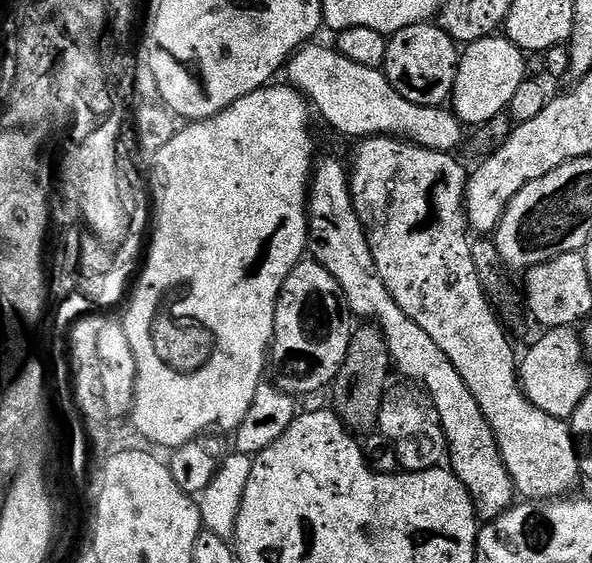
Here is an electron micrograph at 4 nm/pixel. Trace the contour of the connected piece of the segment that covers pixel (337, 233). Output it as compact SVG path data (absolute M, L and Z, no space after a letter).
M323 157L319 158L315 166L308 190L307 252L311 260L326 267L326 271L334 275L338 287L342 287L342 295L353 318L371 323L380 330L380 334L386 339L395 372L400 372L404 376L401 378L409 382L419 383L436 405L447 441L446 457L449 462L452 460L450 468L468 488L477 518L484 523L493 521L512 508L517 496L498 443L494 439L494 431L486 415L482 415L478 399L470 395L466 379L458 375L454 363L446 359L442 347L438 347L438 343L434 343L434 339L430 339L430 335L426 335L426 331L422 331L422 327L418 327L418 323L414 323L414 319L410 319L410 315L406 315L406 311L402 311L398 303L394 303L394 295L390 295L386 283L382 283L378 275L378 267L374 263L362 219L358 219L358 211L352 202L349 170L345 162L343 165L338 158Z

